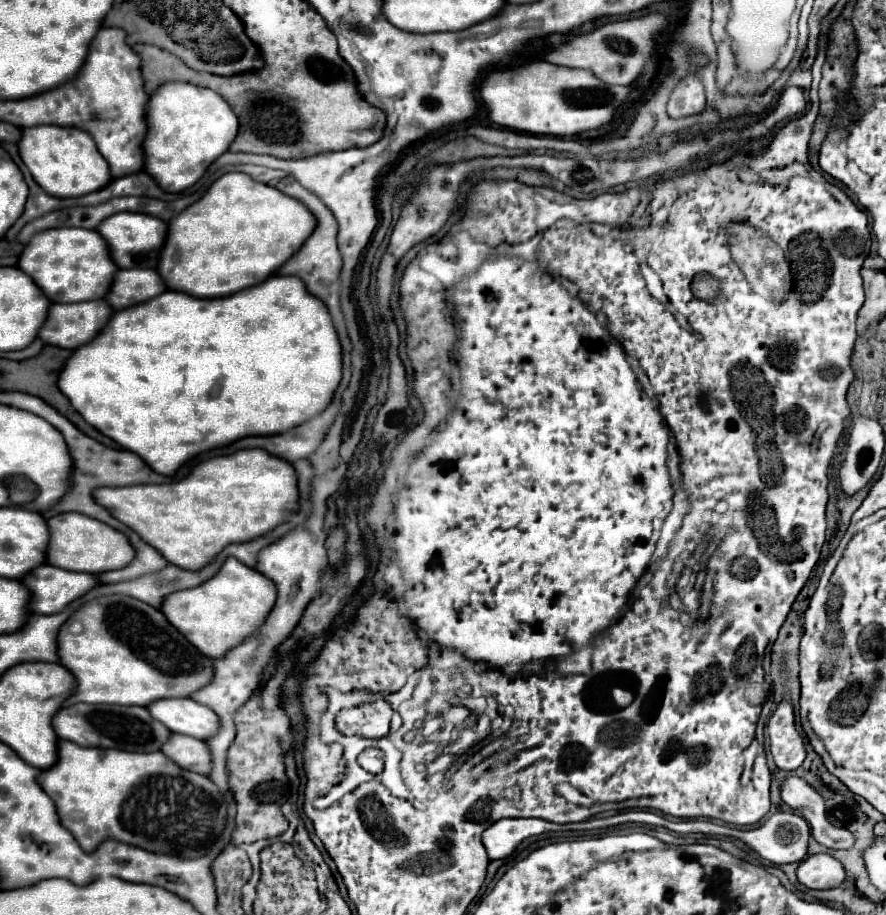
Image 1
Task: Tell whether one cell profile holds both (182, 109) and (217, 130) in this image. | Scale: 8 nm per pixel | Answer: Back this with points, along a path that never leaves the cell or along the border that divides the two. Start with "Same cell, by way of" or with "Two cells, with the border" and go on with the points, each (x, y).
Same cell, by way of (199, 118)

